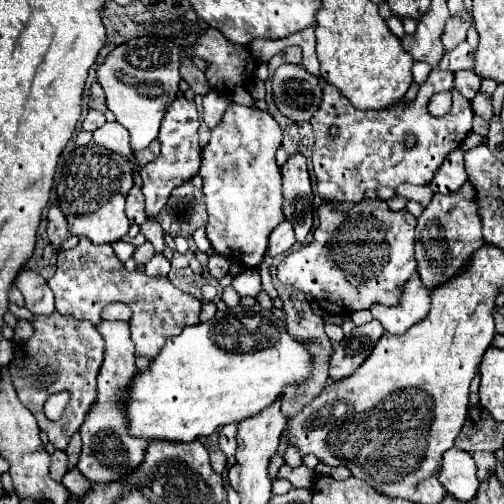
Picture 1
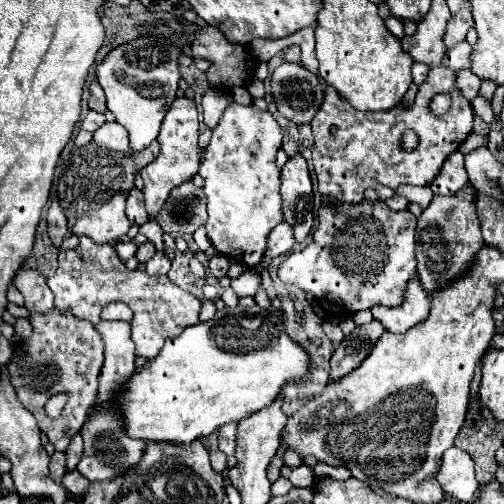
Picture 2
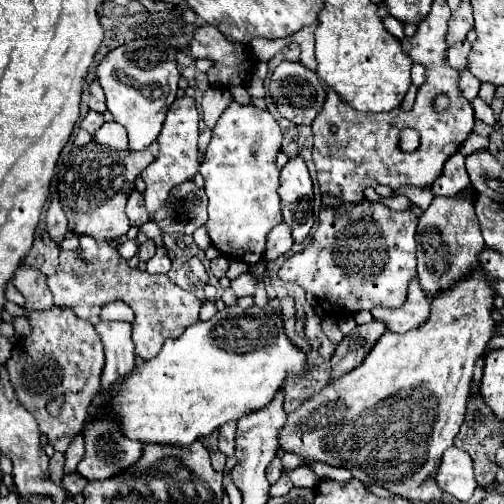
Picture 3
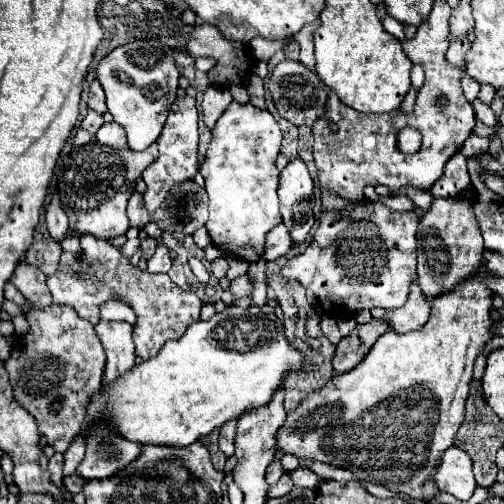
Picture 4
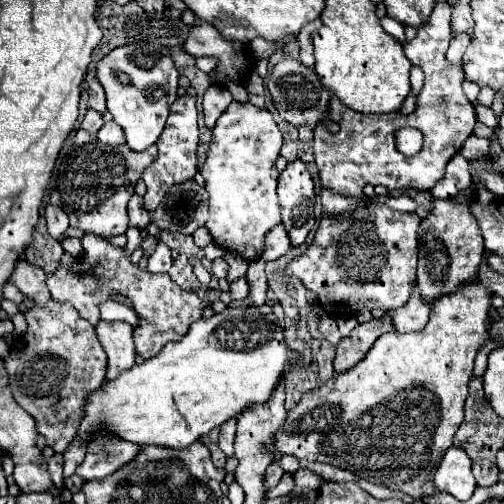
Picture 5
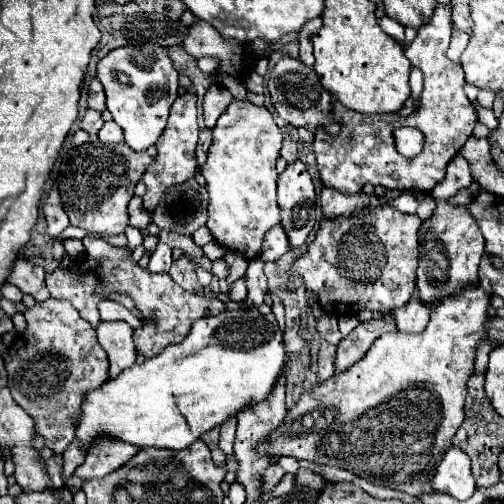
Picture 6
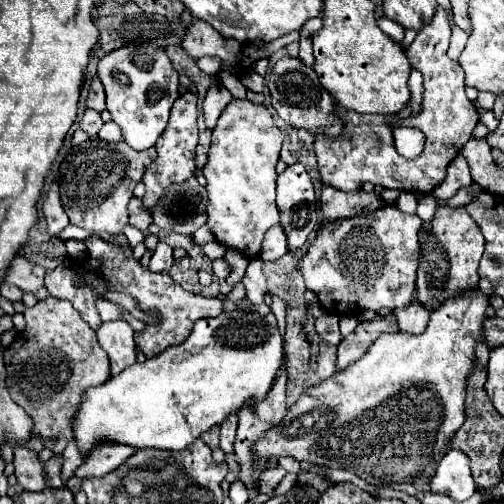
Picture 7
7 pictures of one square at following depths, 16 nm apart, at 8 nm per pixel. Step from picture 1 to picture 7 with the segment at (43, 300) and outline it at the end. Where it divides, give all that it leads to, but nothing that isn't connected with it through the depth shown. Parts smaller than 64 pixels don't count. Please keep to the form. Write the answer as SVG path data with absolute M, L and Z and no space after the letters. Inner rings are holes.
M18 254L12 260L12 266L10 266L8 276L6 276L6 282L18 286L22 292L32 292L37 301L41 301L49 296L44 287L44 274L46 274L46 270L42 266L30 262L22 254Z

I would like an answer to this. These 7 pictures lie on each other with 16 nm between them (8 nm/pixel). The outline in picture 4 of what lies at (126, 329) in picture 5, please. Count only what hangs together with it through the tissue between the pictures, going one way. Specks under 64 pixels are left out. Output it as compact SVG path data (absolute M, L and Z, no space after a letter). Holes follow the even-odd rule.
M98 322L96 332L106 352L102 388L108 388L108 384L134 368L136 354L132 342L132 326L128 322Z

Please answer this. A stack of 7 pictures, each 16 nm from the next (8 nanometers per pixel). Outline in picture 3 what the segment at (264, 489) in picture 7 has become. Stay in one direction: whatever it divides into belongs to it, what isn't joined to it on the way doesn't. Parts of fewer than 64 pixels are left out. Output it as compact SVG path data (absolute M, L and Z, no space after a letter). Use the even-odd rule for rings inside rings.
M274 456L274 460L270 462L270 466L268 466L268 480L270 480L270 484L274 484L282 475L282 460L280 460L280 456Z

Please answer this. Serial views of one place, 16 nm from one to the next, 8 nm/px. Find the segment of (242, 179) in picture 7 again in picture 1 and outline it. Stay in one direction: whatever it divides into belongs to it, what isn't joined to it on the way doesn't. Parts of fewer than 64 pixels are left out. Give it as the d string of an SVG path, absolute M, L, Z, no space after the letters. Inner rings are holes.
M230 104L228 110L222 116L220 126L212 130L210 142L202 148L202 166L200 166L200 176L204 180L202 192L204 192L204 202L208 210L208 224L206 224L206 234L208 240L214 248L216 254L228 258L232 264L244 266L244 268L258 268L262 262L266 248L268 248L268 238L272 230L284 222L284 212L282 212L282 174L276 164L276 150L282 142L282 130L278 122L264 110L260 108L248 108L240 104Z

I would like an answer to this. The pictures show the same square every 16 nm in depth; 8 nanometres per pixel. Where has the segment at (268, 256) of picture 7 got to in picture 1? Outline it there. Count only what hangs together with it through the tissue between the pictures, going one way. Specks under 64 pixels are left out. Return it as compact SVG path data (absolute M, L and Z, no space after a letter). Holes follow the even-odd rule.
M284 220L282 224L278 224L270 236L270 242L268 242L268 254L270 256L278 256L278 254L284 254L288 252L296 242L296 236L294 236L294 228L292 224L288 224L288 220Z

